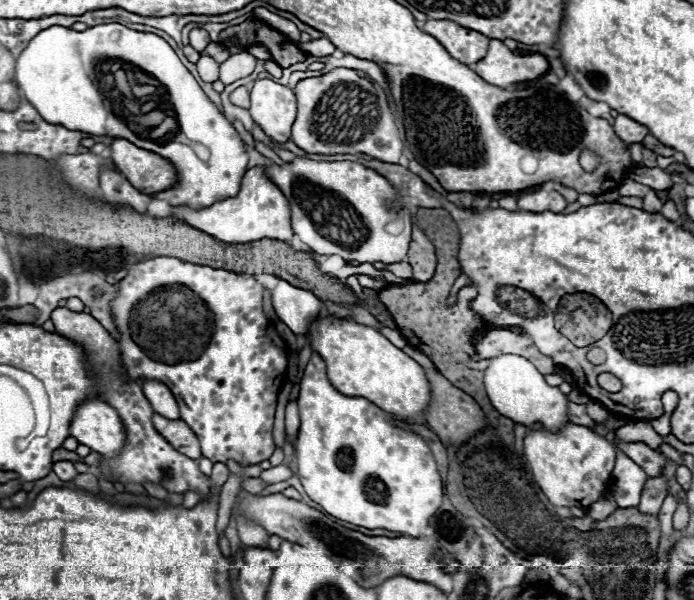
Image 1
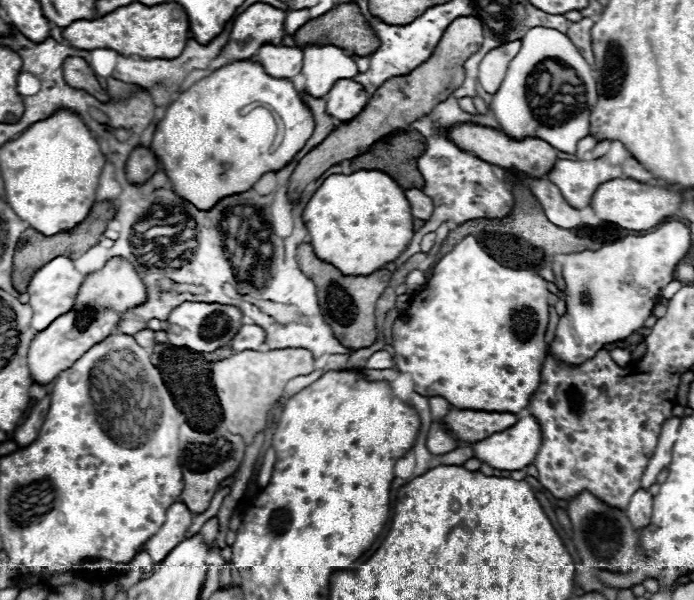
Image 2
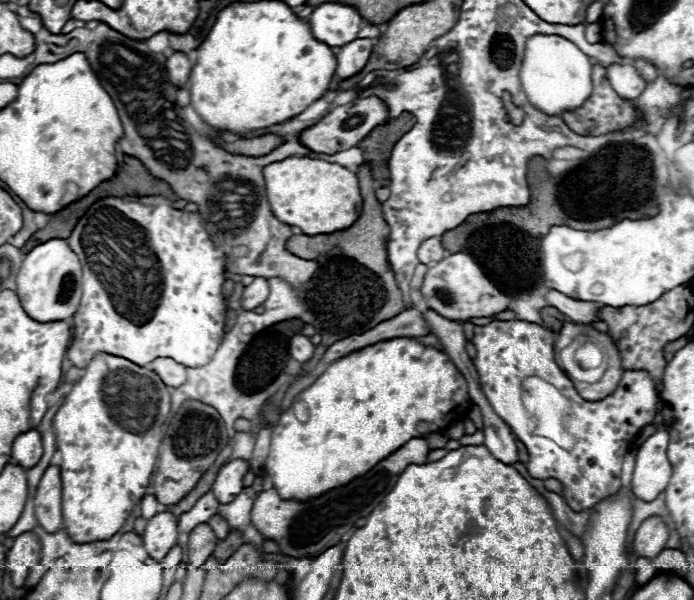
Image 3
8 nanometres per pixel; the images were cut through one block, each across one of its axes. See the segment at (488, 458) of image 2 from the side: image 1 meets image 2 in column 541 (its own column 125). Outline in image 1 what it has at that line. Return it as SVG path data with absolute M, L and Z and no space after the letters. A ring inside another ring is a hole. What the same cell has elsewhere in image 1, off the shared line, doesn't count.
M94 398L76 408L70 436L106 458L122 454L126 444L126 430L118 412L110 404Z

